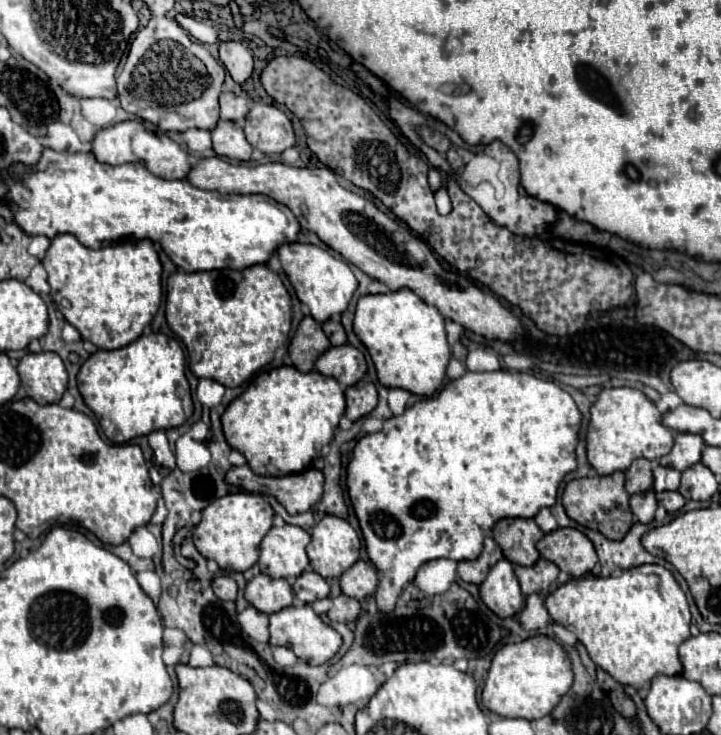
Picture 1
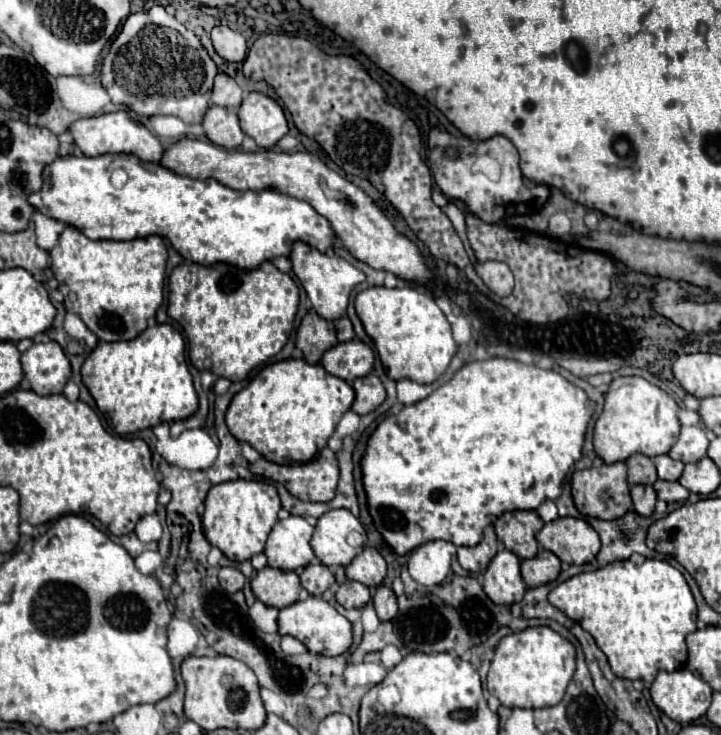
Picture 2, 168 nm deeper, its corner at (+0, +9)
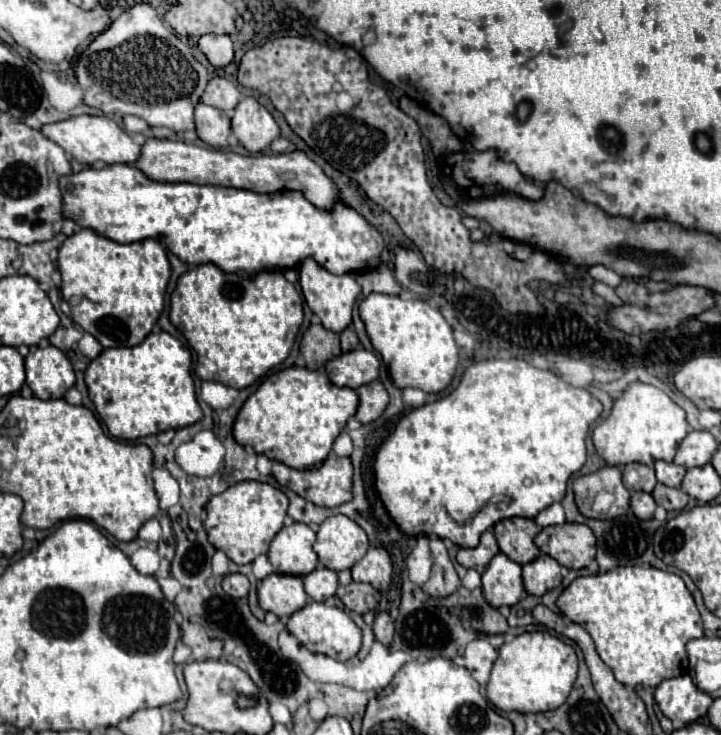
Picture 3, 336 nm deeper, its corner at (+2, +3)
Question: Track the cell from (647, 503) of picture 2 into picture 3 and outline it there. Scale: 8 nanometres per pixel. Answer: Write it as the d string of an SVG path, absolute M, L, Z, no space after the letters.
M632 492L630 506L632 506L632 512L636 514L636 518L640 518L640 520L650 520L656 510L656 502L654 502L652 494L648 494L648 492Z

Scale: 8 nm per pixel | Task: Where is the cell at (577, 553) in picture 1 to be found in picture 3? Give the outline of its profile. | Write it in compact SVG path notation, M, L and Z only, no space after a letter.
M584 524L546 526L534 538L536 546L566 568L586 568L596 556L596 538Z

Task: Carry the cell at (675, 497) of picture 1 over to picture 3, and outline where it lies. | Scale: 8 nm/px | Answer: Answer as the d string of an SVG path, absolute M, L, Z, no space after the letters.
M658 484L652 490L652 496L668 512L670 510L678 510L680 512L688 504L688 494L684 494L680 488L670 488L670 486L664 486L664 484Z

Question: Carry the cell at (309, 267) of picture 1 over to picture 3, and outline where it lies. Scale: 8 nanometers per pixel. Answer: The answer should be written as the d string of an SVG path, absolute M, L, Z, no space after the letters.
M306 258L300 268L300 286L302 286L302 294L306 298L308 308L322 320L324 328L332 330L332 332L342 332L344 328L348 328L352 324L352 308L356 304L356 298L360 294L360 284L354 280L352 274L328 274L328 270L324 270L316 260Z

